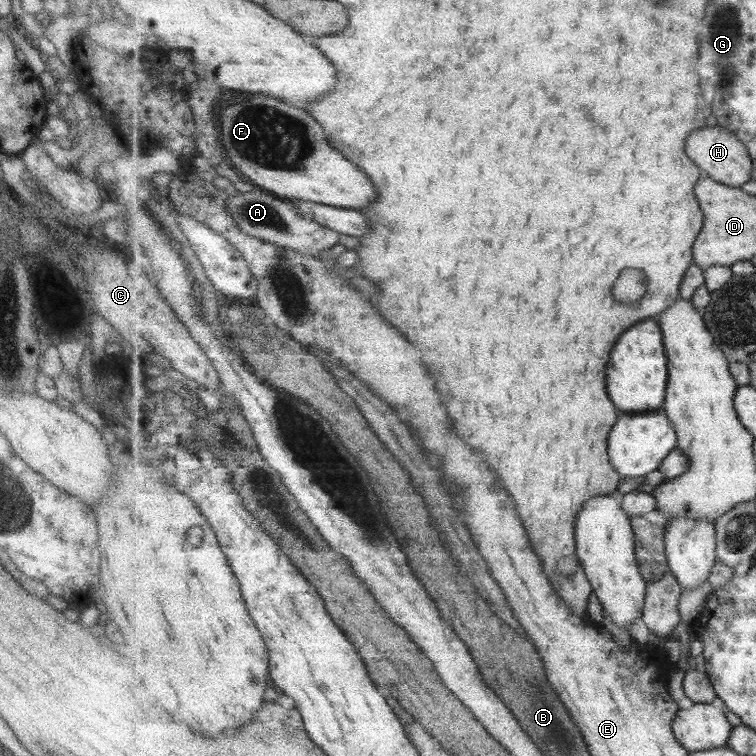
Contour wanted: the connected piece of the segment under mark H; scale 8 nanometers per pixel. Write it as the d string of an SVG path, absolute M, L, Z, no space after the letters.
M721 125L695 130L695 134L687 138L687 154L691 154L691 160L701 168L703 175L727 186L740 187L747 184L751 180L751 172L755 170L754 159L750 157L746 143Z

